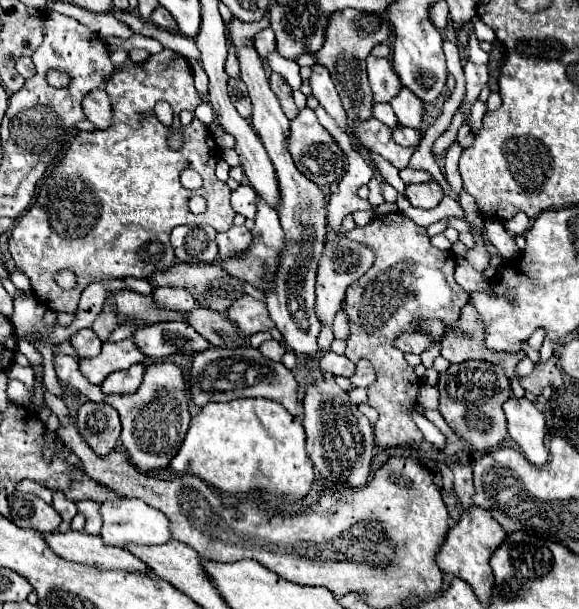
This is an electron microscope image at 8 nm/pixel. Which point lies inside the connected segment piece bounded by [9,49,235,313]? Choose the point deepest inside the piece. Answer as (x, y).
(106, 210)

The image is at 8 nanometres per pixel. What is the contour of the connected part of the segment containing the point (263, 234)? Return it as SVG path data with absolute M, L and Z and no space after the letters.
M261 197L257 199L257 217L255 217L255 227L251 229L253 233L253 241L249 245L249 249L241 255L235 255L235 257L227 257L227 259L219 259L215 261L223 271L227 271L231 277L237 277L241 281L247 281L251 285L255 285L257 289L261 289L263 293L267 293L267 287L265 287L265 281L269 281L277 267L279 267L279 257L281 257L281 251L285 247L285 235L283 235L283 229L279 225L279 215L273 207L269 207Z

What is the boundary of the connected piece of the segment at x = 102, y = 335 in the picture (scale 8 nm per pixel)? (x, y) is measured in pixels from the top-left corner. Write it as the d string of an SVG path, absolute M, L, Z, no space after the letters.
M111 295L106 299L101 313L92 324L92 329L102 342L106 342L111 333L121 325L116 317L116 307L111 299Z

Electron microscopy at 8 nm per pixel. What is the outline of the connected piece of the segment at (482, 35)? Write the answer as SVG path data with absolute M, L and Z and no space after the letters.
M479 17L473 18L473 26L475 35L479 41L487 41L487 43L493 43L495 41L495 33L491 27L487 27L483 21L479 21Z

